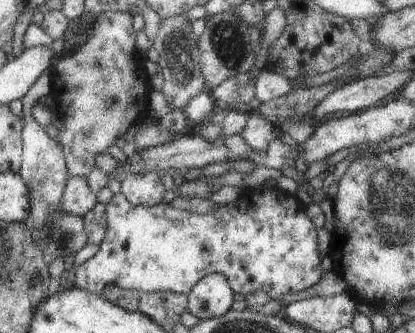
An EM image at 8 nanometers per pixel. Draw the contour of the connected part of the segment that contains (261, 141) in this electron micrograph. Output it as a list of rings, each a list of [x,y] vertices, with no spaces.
[[[257,113],[250,117],[240,133],[242,140],[258,154],[266,154],[268,145],[276,139],[277,127],[272,120],[262,118]]]

